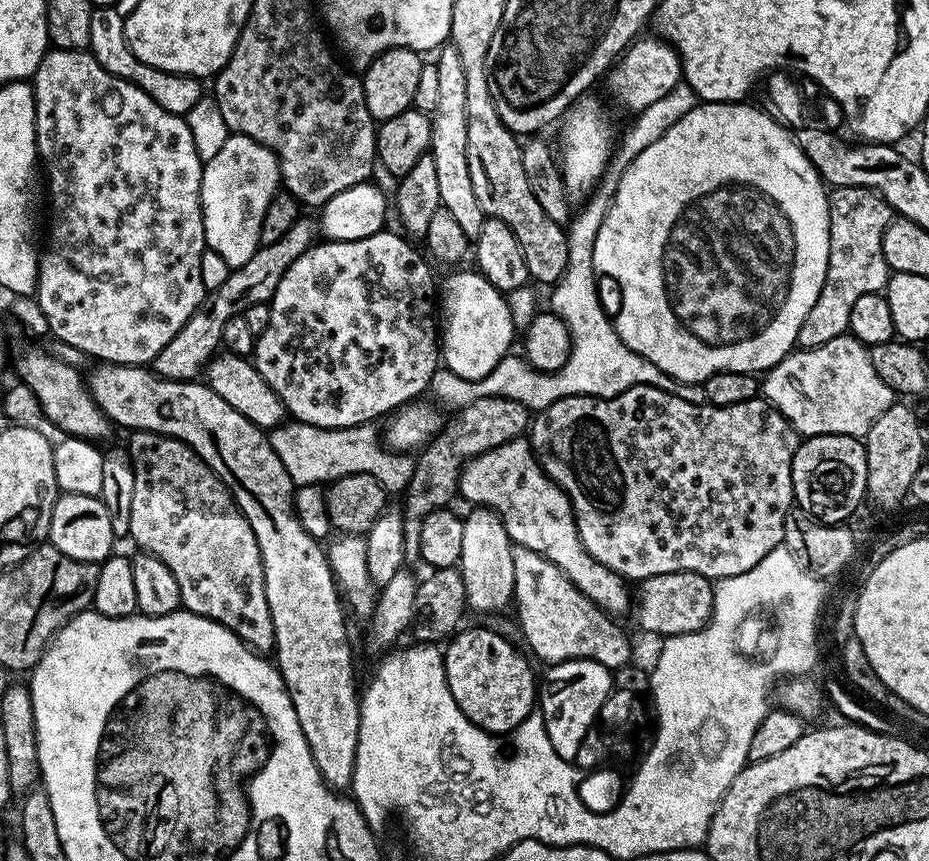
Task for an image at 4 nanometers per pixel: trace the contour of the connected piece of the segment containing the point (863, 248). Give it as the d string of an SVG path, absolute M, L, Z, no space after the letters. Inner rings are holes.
M832 188L828 198L828 213L830 258L826 282L818 294L818 302L814 302L814 306L810 306L810 314L802 318L796 339L800 348L822 346L822 342L830 342L830 338L845 335L854 302L858 302L862 294L883 293L888 287L890 269L882 254L882 238L888 223L894 219L892 207L871 188Z

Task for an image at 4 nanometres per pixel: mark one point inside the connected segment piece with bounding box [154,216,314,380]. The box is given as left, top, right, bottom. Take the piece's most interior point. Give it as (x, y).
(183, 358)

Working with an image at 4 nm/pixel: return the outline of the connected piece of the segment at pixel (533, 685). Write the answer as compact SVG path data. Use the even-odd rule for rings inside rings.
M465 628L457 631L447 641L448 648L443 649L446 682L454 702L461 708L462 714L482 730L495 734L512 733L534 711L534 705L538 700L538 676L532 673L532 668L528 665L529 657L523 651L520 653L506 637L499 636L494 629L468 628L465 632L464 630Z

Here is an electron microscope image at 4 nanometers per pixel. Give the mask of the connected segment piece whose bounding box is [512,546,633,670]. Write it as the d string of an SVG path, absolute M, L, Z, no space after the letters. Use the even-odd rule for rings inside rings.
M519 546L513 547L512 557L514 558L514 590L512 591L514 597L514 609L516 608L516 616L520 619L520 632L524 635L524 640L528 643L527 651L533 657L537 656L540 660L545 660L545 665L551 666L553 664L560 664L563 660L593 660L602 666L606 666L610 670L621 668L626 663L633 659L632 644L628 641L628 636L615 624L613 617L604 609L599 608L593 600L586 598L586 594L582 594L582 590L578 590L578 586L574 586L570 582L570 578L566 578L566 574L562 574L562 570L558 570L558 566L554 562L550 562L542 554L538 554L529 548L521 548Z

